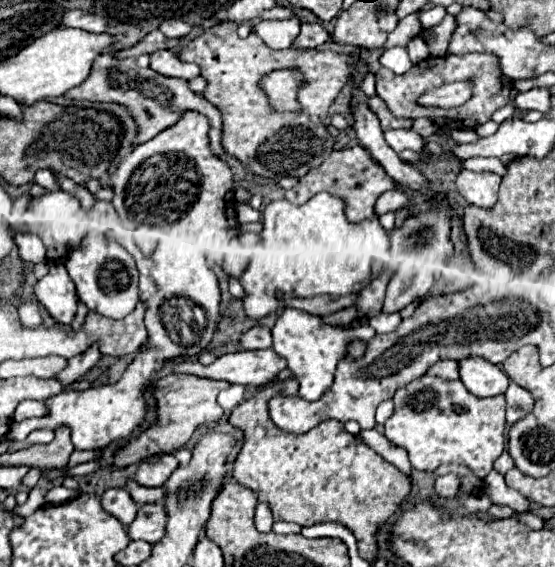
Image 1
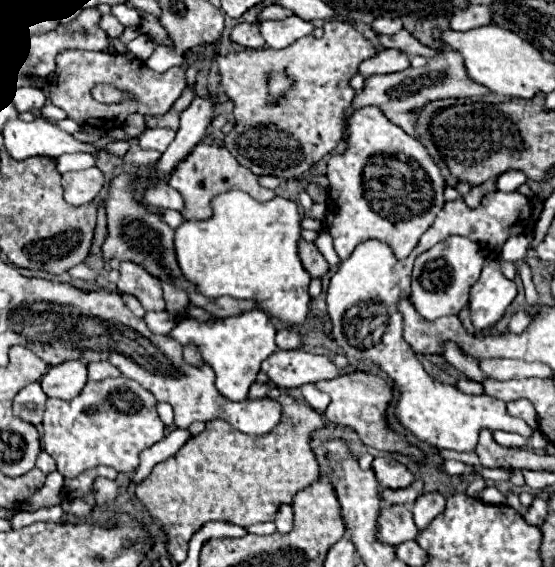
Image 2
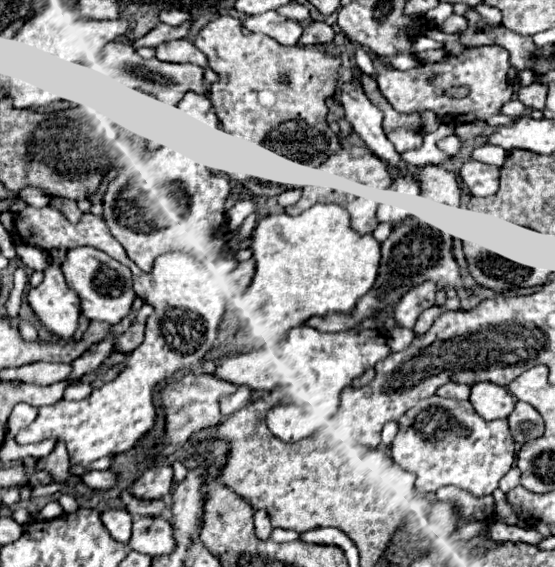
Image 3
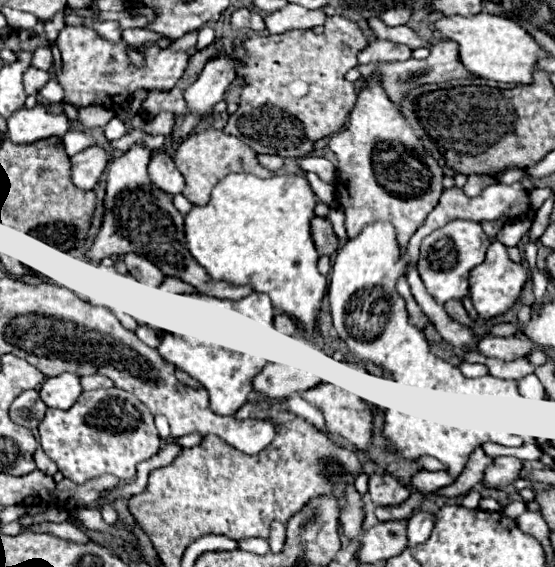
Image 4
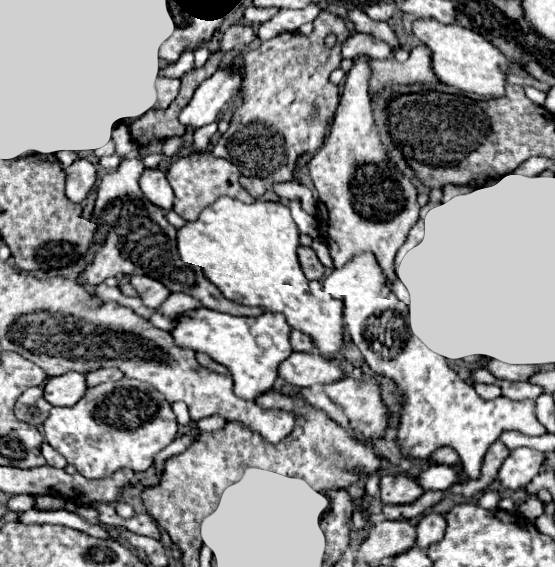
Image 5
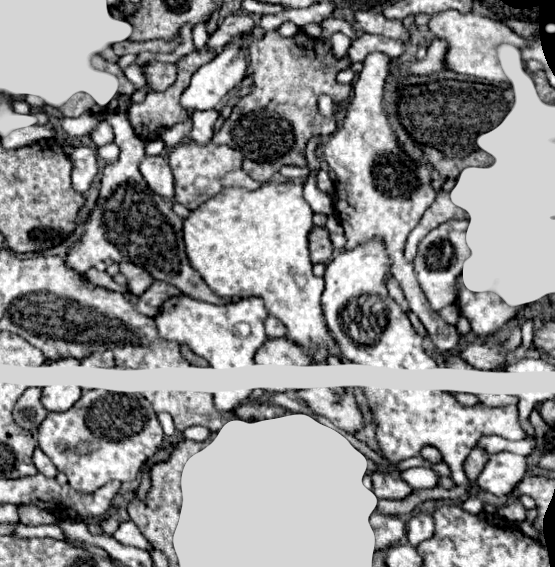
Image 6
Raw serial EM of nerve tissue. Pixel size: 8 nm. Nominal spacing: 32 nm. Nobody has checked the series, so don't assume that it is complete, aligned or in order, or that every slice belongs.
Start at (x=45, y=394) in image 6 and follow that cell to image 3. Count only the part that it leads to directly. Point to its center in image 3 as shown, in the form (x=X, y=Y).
(x=492, y=402)

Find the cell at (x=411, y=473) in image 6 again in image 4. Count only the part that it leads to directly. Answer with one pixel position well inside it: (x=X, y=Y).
(x=428, y=483)

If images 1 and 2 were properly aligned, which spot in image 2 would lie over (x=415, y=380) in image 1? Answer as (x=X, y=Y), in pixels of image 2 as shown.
(x=133, y=381)

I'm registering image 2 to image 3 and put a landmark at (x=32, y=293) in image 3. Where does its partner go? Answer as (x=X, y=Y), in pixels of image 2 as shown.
(x=513, y=286)

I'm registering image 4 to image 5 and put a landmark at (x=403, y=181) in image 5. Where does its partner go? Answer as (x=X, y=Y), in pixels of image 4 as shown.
(x=427, y=164)

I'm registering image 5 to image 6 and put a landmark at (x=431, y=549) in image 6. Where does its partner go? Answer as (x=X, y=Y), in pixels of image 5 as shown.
(x=441, y=550)

